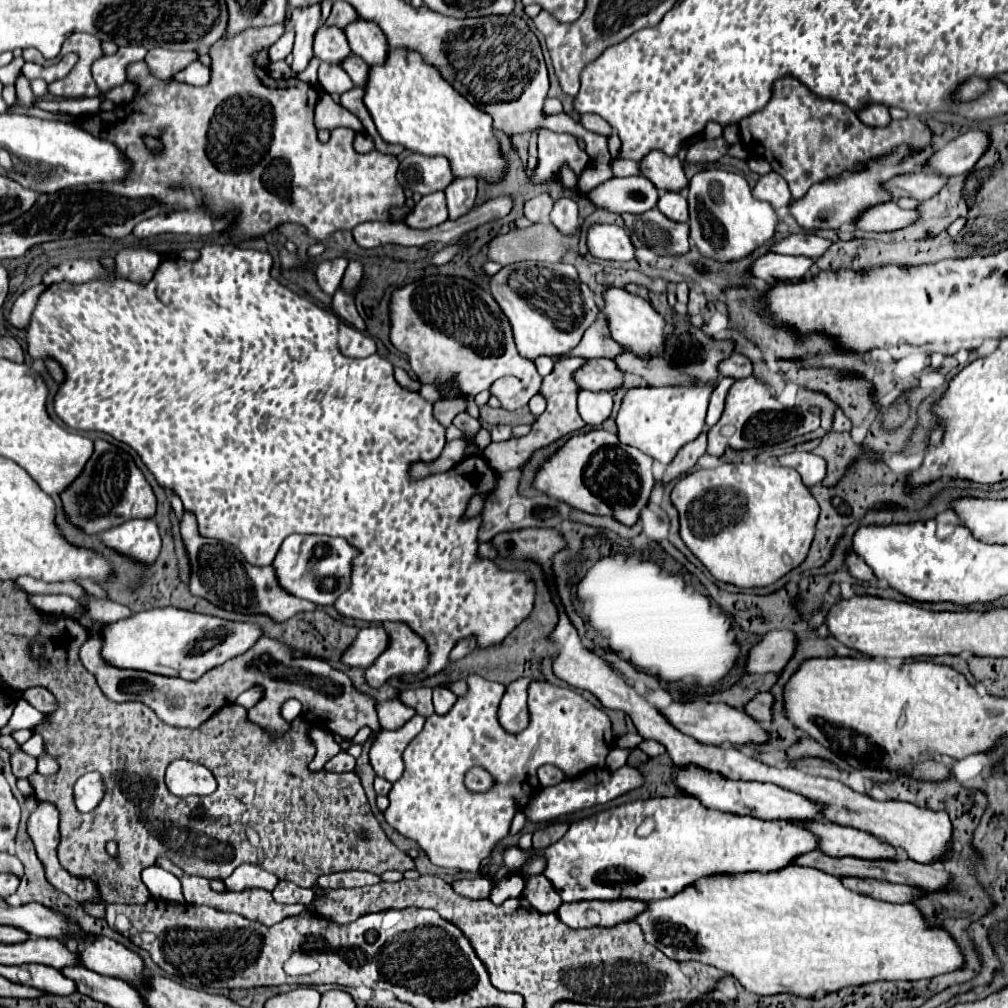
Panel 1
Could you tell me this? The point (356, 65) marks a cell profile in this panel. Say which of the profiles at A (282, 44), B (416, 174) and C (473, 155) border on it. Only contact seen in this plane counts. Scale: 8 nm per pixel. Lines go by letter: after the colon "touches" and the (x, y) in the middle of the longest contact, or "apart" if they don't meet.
A: apart
B: apart
C: touches (367, 76)

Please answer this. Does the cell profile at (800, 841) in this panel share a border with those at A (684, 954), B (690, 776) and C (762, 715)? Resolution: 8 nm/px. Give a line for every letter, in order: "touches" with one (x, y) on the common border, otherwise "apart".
A: touches (721, 875)
B: touches (742, 815)
C: apart

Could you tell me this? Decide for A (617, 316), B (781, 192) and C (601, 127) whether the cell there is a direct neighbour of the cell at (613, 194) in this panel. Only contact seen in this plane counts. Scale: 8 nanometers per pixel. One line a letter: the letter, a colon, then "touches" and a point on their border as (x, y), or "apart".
A: apart
B: apart
C: apart

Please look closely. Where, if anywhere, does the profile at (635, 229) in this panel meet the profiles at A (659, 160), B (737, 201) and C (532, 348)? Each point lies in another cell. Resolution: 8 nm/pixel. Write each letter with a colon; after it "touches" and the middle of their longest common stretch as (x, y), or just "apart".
A: apart
B: touches (688, 234)
C: apart

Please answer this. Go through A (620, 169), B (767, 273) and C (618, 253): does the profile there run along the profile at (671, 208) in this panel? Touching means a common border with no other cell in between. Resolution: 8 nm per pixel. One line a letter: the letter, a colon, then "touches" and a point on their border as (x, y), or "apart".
A: apart
B: apart
C: apart

